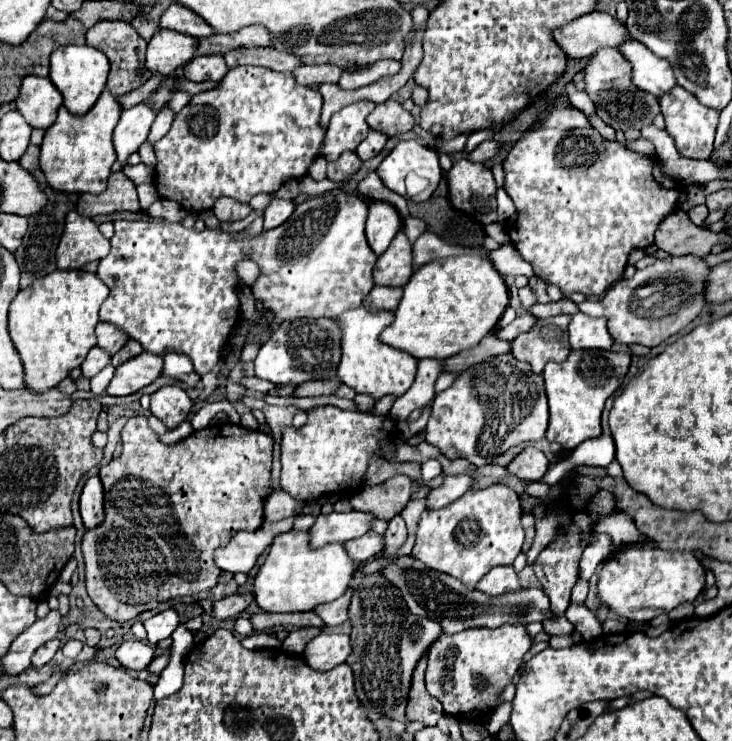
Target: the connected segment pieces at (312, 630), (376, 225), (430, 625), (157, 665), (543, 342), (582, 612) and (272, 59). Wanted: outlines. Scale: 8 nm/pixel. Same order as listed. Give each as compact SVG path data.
M304 627L297 632L291 632L285 640L283 640L283 650L289 652L289 654L301 654L307 646L307 642L315 636L315 634L320 634L321 628L315 627Z
M371 202L365 234L367 234L367 242L369 242L371 250L377 256L387 250L387 246L391 244L395 234L401 230L401 224L403 224L403 220L395 206L391 206L387 202Z
M357 568L351 586L355 586L349 606L353 652L349 654L347 664L355 674L357 698L367 712L407 722L405 708L413 668L417 668L417 660L421 660L437 640L437 622L407 612L399 590L381 574L361 576Z
M165 650L161 656L157 656L157 658L149 664L149 672L159 674L159 672L169 664L169 658L171 658L171 652L169 652L169 650Z
M553 316L537 320L537 324L513 340L511 354L531 364L533 372L541 374L547 362L565 362L571 348L567 342L567 324L571 316Z
M571 604L565 612L565 618L575 626L577 632L583 634L585 642L589 640L595 640L603 634L603 628L601 628L601 622L595 618L595 614L583 606L583 604Z
M271 46L269 48L235 48L233 52L225 52L225 62L229 68L253 64L253 66L267 66L279 72L291 72L293 68L305 64L299 60L299 56L293 56L291 52L277 52Z

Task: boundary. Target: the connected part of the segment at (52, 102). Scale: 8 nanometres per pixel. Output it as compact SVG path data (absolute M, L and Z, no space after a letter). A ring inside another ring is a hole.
M25 76L21 84L21 94L15 102L17 110L33 128L47 130L57 118L57 110L63 104L63 96L49 78Z

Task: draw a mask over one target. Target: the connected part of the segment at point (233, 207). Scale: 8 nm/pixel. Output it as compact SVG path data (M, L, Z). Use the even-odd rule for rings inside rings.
M221 196L215 200L215 206L213 206L213 212L219 220L241 220L245 216L249 216L253 208L249 204L241 204L233 198L227 198L227 196Z

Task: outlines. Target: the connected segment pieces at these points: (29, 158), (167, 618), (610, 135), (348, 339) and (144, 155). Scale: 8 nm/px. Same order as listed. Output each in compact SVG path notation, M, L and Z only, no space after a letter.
M31 144L31 146L27 148L27 152L21 156L19 164L21 164L25 170L29 170L41 186L47 184L47 180L45 180L45 176L43 176L43 170L41 170L41 166L39 166L39 146L33 146L33 144Z
M169 608L169 610L159 612L153 618L145 620L143 626L147 630L147 642L155 646L157 642L161 642L163 638L169 638L173 634L173 630L179 626L179 616L173 608Z
M597 114L588 117L591 125L603 136L603 138L616 141L616 132L613 128L605 124Z
M361 304L359 308L339 314L335 322L341 328L341 364L337 368L337 376L343 384L351 386L355 392L371 394L375 400L385 394L401 396L411 388L417 372L417 360L403 350L391 348L379 340L383 328L393 322L393 312L371 310Z
M149 144L141 146L141 148L139 148L139 156L141 156L141 162L143 162L143 164L147 164L149 168L153 168L153 170L155 170L155 164L157 164L157 160L155 160L153 146L149 146Z

